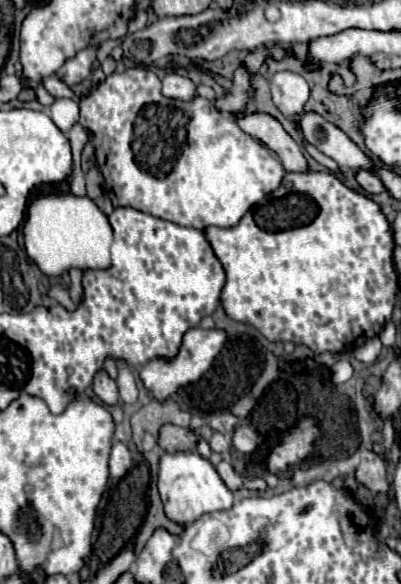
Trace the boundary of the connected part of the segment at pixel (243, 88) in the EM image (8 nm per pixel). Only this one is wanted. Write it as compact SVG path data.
M238 65L238 69L234 71L234 79L232 79L232 89L226 95L220 95L214 99L214 105L218 111L226 113L226 115L240 115L246 113L246 105L250 101L248 95L250 89L250 81L248 81L248 73L244 69L244 65Z

